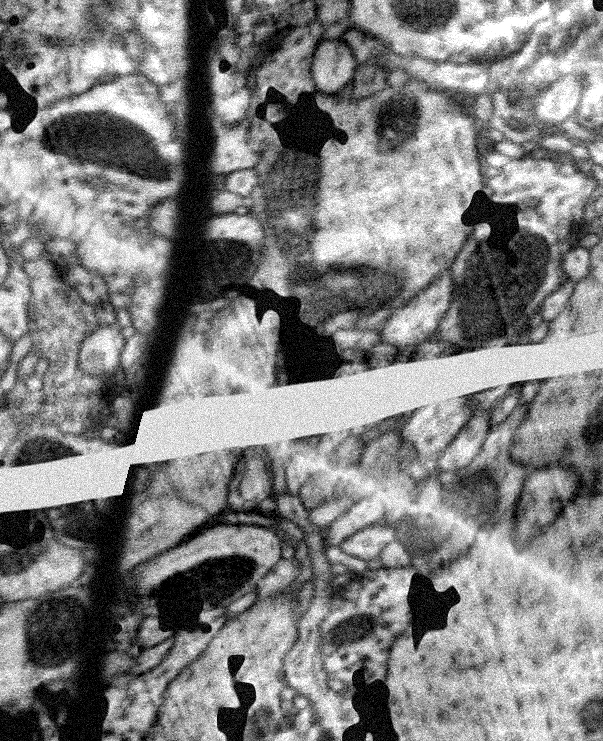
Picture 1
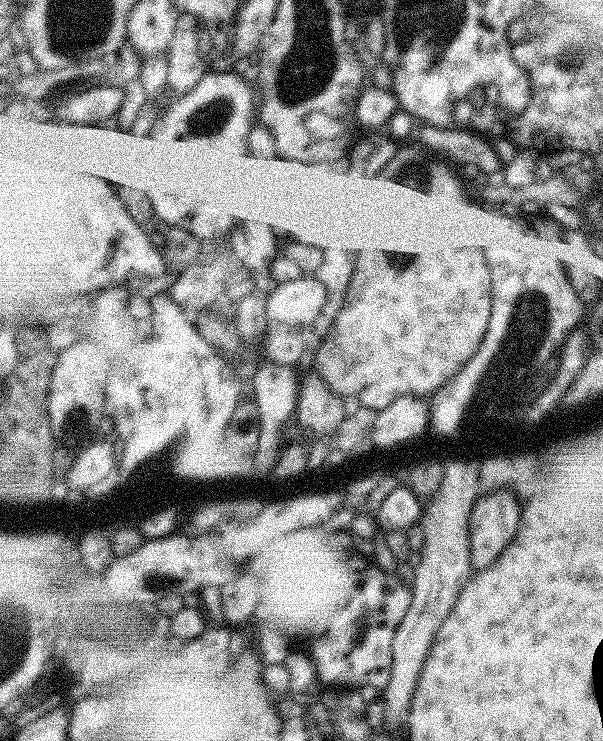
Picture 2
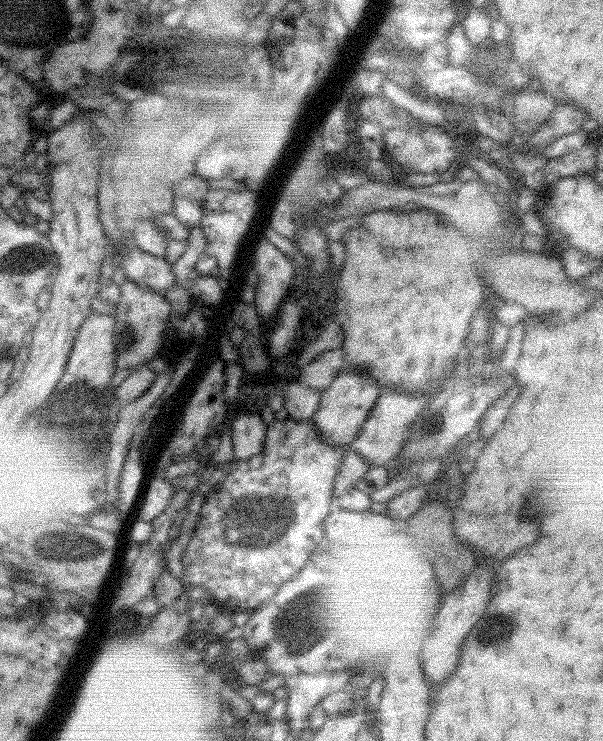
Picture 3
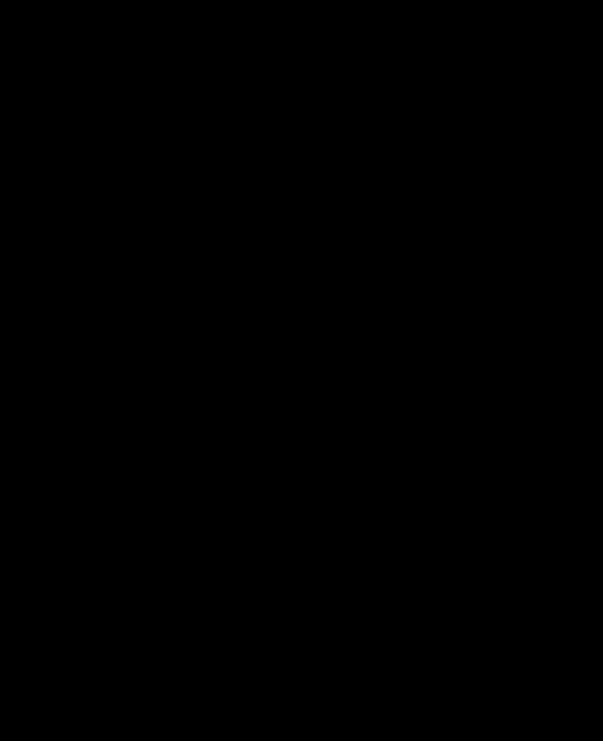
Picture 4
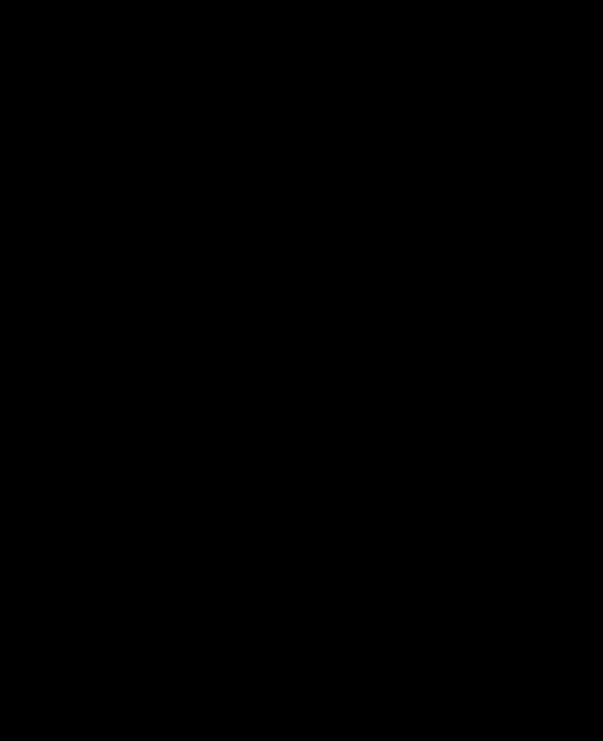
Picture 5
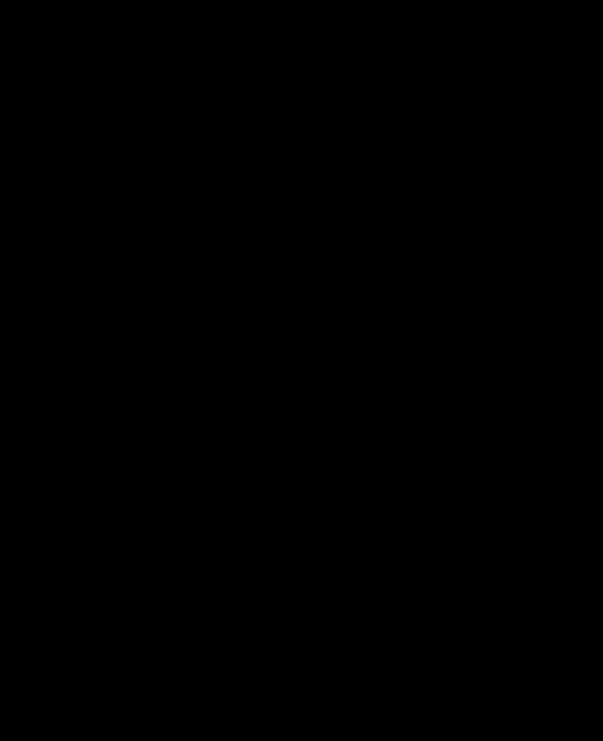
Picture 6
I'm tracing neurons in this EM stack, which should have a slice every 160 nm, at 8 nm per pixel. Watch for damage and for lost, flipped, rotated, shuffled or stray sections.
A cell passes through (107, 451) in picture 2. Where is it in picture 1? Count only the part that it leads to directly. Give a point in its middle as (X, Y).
(99, 356)

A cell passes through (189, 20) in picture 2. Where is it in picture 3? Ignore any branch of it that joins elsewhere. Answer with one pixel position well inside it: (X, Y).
(180, 165)

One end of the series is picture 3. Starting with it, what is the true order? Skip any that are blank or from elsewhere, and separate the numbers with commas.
3, 2, 1

